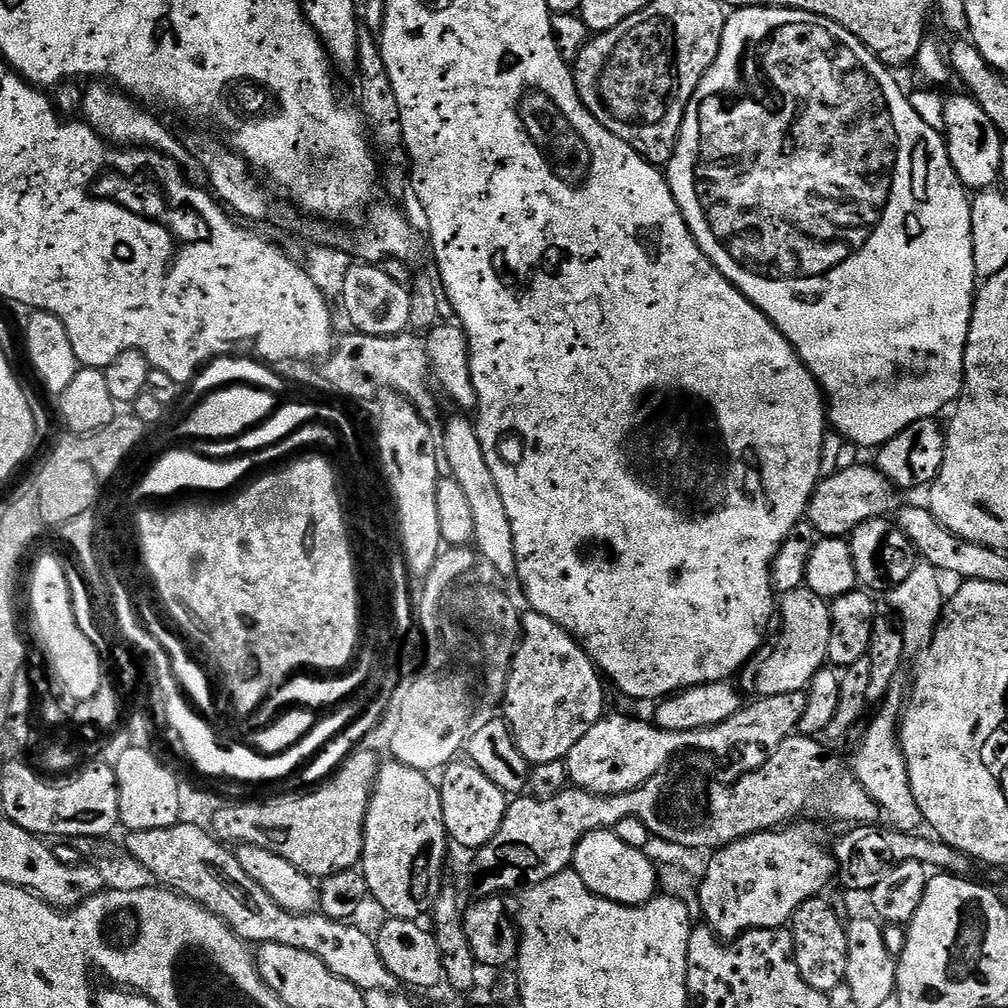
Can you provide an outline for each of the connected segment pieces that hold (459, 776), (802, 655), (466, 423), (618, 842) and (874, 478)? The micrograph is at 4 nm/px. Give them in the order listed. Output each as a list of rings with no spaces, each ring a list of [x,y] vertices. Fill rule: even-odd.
[[[453,762],[443,769],[441,780],[438,780],[440,797],[442,798],[442,818],[453,845],[461,844],[464,848],[479,850],[486,846],[498,834],[502,822],[506,818],[509,797],[482,770],[478,770],[470,762]]]
[[[806,586],[790,590],[779,597],[778,620],[784,623],[784,629],[780,632],[776,649],[765,658],[756,676],[756,688],[760,691],[757,693],[761,697],[804,692],[814,674],[818,674],[828,664],[831,613],[829,601],[823,600]]]
[[[459,415],[443,421],[442,451],[450,462],[450,478],[458,482],[458,487],[466,493],[466,503],[474,514],[474,547],[479,559],[483,563],[485,560],[498,575],[515,577],[514,540],[506,505],[502,503],[502,494],[498,494],[498,485],[494,482],[494,474],[490,474],[490,466],[486,466],[486,454],[482,454],[482,442],[478,442],[475,423],[467,415]]]
[[[615,831],[591,832],[578,842],[572,868],[596,896],[619,904],[645,904],[658,892],[658,868],[642,848],[626,846]]]
[[[852,464],[833,476],[825,475],[812,491],[808,503],[806,519],[814,526],[814,530],[824,538],[847,538],[852,535],[862,522],[873,520],[879,516],[887,517],[895,513],[898,489],[880,473],[879,468],[864,464]]]

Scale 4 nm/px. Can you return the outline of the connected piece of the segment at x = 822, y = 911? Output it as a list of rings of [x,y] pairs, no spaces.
[[[824,898],[808,900],[792,915],[790,921],[792,941],[796,947],[796,965],[802,978],[810,987],[825,994],[832,994],[836,987],[845,983],[846,974],[846,924],[824,901]]]

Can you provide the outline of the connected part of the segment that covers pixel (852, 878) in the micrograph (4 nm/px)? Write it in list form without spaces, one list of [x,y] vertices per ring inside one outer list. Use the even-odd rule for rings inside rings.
[[[856,826],[837,842],[836,848],[834,844],[834,855],[836,858],[836,866],[838,869],[838,880],[841,880],[846,887],[852,892],[871,893],[874,886],[878,886],[880,877],[888,872],[894,866],[902,866],[902,862],[918,862],[923,864],[925,869],[939,870],[944,874],[964,874],[967,873],[969,857],[963,852],[959,852],[957,848],[952,848],[947,842],[937,838],[935,835],[920,836],[916,832],[900,832],[897,828],[891,826]]]

